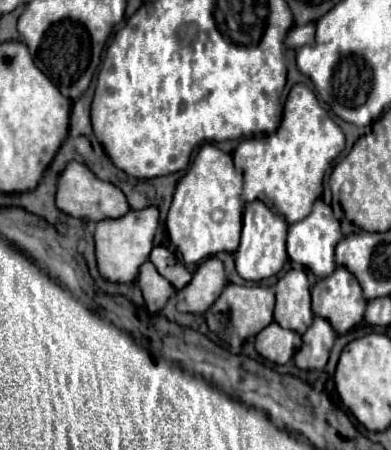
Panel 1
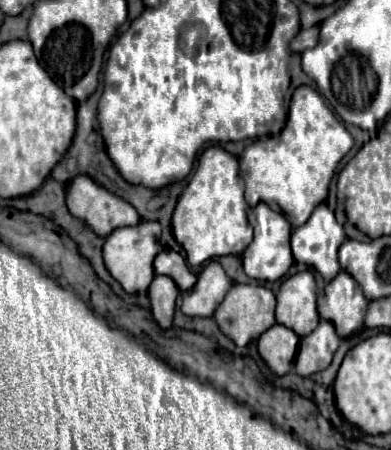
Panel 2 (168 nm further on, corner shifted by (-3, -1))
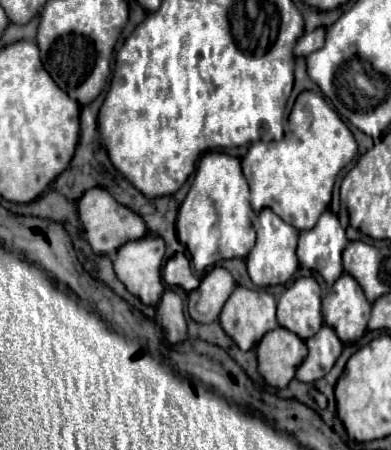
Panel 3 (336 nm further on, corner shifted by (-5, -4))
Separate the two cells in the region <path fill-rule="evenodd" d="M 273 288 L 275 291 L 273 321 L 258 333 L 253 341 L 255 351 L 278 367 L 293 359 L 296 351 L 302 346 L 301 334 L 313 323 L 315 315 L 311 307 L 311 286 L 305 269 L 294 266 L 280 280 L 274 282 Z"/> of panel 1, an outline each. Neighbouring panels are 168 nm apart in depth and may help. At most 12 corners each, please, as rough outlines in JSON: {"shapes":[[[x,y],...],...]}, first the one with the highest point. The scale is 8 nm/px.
{"shapes":[[[298,266],[274,282],[273,321],[302,334],[313,323],[311,286]],[[272,321],[253,338],[278,367],[302,346],[301,335]]]}

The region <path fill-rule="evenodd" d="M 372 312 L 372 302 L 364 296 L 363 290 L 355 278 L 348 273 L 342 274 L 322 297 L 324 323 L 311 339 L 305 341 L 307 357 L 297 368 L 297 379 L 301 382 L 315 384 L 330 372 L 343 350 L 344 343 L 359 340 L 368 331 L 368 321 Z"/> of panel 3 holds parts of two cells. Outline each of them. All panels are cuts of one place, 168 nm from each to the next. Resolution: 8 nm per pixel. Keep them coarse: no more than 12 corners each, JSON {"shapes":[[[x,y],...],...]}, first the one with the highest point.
{"shapes":[[[348,273],[323,294],[342,343],[368,331],[372,302]],[[323,323],[305,341],[307,357],[297,379],[315,384],[330,372],[343,350]]]}

